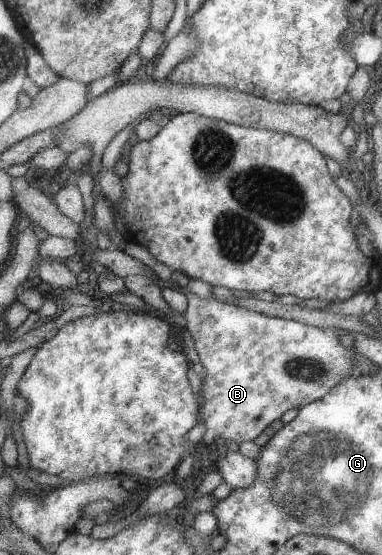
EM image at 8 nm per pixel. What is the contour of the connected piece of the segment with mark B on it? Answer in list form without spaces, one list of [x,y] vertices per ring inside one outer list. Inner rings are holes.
[[[189,293],[188,299],[190,299],[190,305],[183,313],[183,323],[186,324],[188,331],[190,331],[196,340],[197,348],[205,367],[205,372],[202,374],[202,417],[203,421],[206,422],[207,429],[206,435],[202,439],[202,446],[205,450],[211,450],[218,443],[227,440],[236,441],[240,445],[256,440],[257,437],[260,437],[262,433],[266,431],[266,428],[268,428],[269,425],[272,425],[276,420],[279,420],[280,417],[284,417],[286,411],[290,411],[290,409],[294,408],[301,410],[303,407],[314,403],[316,400],[326,397],[327,393],[332,392],[338,384],[341,384],[350,376],[358,374],[357,369],[353,369],[352,365],[354,365],[354,355],[361,354],[356,353],[355,347],[350,349],[343,347],[342,343],[340,343],[340,338],[333,335],[329,329],[322,329],[316,326],[306,325],[299,321],[277,318],[261,314],[260,312],[253,312],[249,309],[243,308],[242,306],[237,306],[236,304],[229,304],[217,299],[202,298],[196,294]]]

